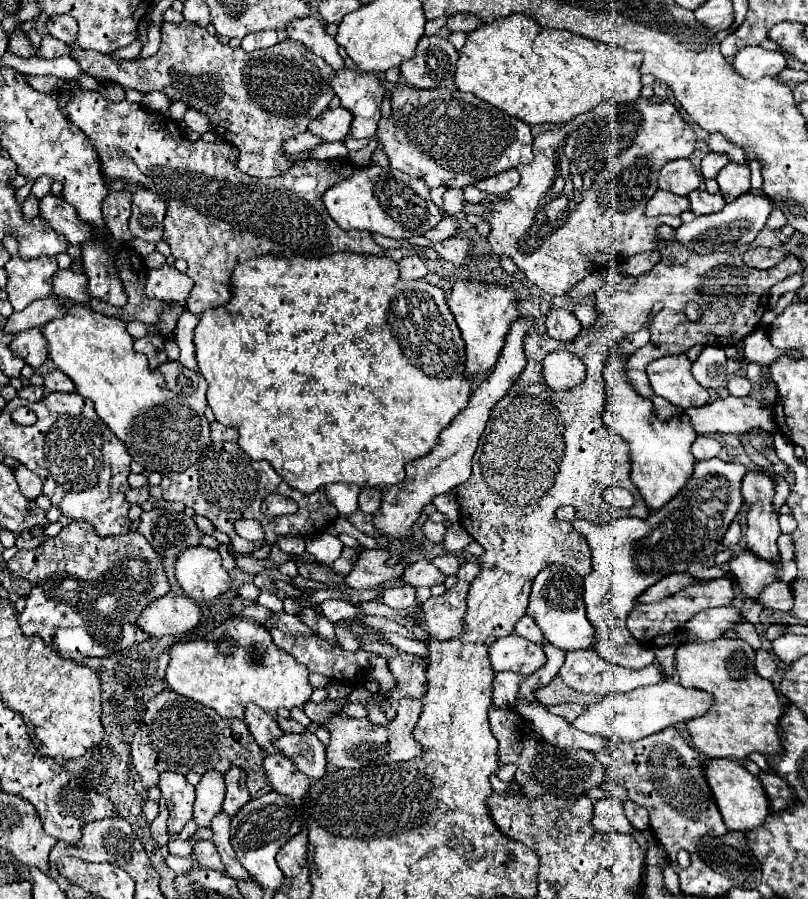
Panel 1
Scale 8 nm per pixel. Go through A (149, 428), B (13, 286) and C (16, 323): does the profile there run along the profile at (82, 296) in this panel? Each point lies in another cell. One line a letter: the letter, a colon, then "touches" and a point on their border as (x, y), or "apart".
A: touches (74, 302)
B: touches (52, 279)
C: touches (58, 297)

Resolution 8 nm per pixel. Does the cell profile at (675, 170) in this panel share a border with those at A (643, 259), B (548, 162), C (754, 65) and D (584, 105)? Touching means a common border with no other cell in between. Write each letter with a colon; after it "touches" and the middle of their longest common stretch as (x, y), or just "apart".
A: apart
B: touches (663, 167)
C: apart
D: apart

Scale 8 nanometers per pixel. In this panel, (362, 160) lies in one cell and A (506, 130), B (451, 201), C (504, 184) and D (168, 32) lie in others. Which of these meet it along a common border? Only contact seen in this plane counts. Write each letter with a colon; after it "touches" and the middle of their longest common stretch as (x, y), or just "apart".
A: touches (376, 130)
B: apart
C: apart
D: touches (331, 85)

